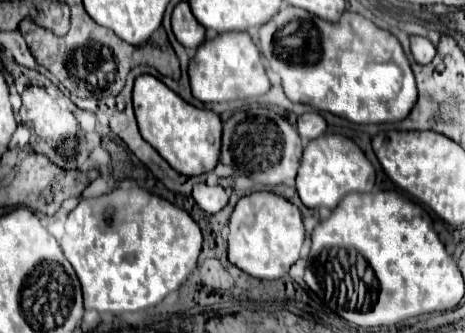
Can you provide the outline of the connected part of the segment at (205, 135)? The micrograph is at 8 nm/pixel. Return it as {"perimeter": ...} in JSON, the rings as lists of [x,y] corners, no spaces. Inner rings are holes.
{"perimeter":[[[151,74],[135,78],[133,108],[141,136],[169,162],[173,170],[185,176],[199,176],[217,166],[221,150],[221,118],[215,112],[187,104]]]}

